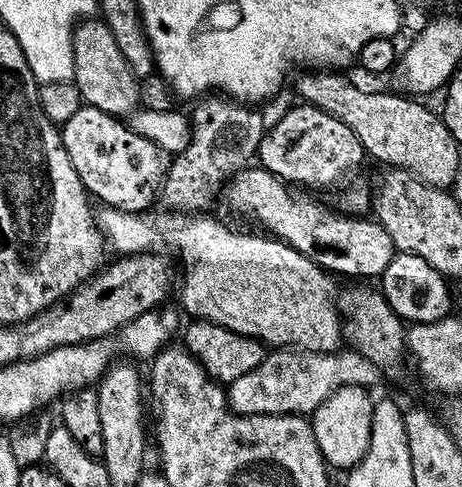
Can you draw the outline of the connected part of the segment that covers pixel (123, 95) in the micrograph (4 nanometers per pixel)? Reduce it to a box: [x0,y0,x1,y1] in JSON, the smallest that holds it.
[73,18,141,118]

